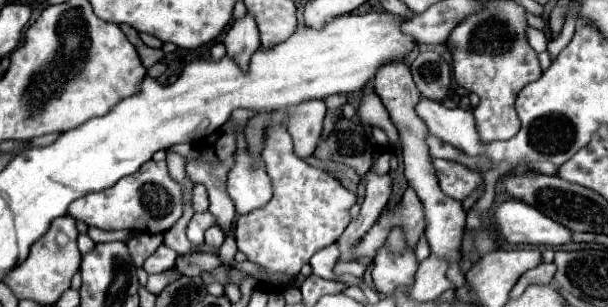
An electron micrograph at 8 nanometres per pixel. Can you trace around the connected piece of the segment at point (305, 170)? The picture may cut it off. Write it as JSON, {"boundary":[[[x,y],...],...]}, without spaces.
{"boundary":[[[271,124],[265,128],[261,158],[273,180],[273,198],[263,208],[257,208],[237,220],[235,240],[247,260],[259,264],[263,270],[299,274],[317,250],[337,242],[349,226],[349,210],[357,202],[357,196],[337,178],[297,158],[285,124]]]}

